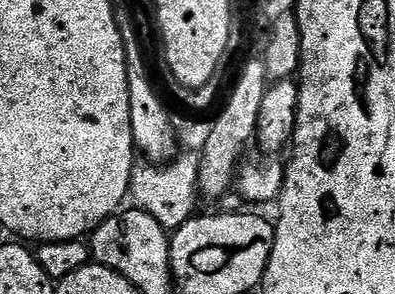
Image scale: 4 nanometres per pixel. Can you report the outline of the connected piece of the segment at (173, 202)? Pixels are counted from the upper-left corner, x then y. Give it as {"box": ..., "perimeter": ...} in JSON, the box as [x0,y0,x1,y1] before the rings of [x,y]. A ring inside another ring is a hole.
{"box":[130,150,201,231],"perimeter":[[[194,150],[176,155],[169,163],[155,165],[138,163],[134,166],[133,177],[130,179],[130,197],[139,210],[146,211],[160,221],[167,231],[178,230],[197,212],[196,205],[200,200],[198,190],[199,161],[201,156]]]}

